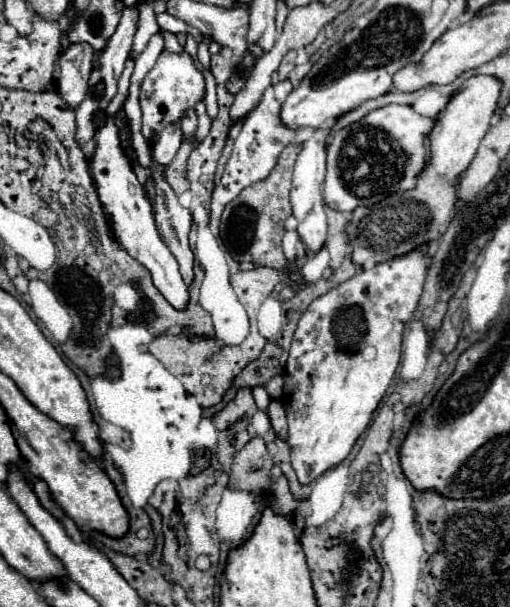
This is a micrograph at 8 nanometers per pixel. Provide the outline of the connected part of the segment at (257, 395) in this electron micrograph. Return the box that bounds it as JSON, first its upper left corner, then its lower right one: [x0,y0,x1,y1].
[252,387,270,413]

